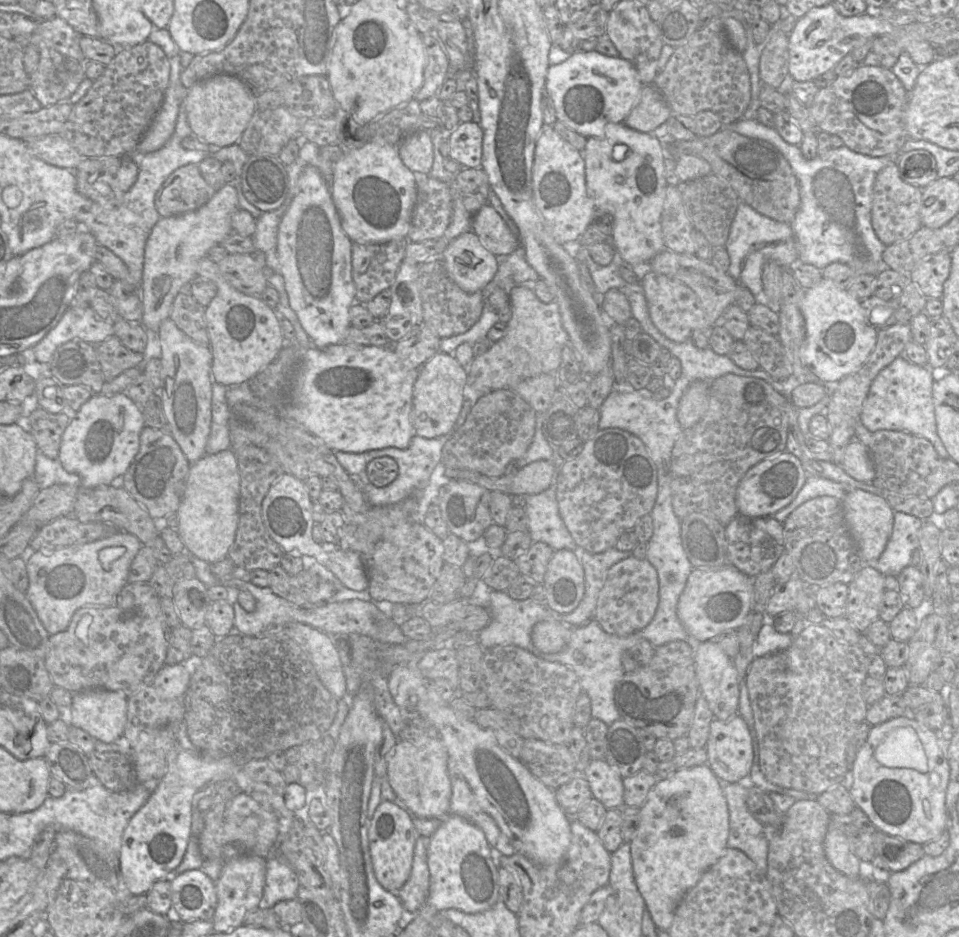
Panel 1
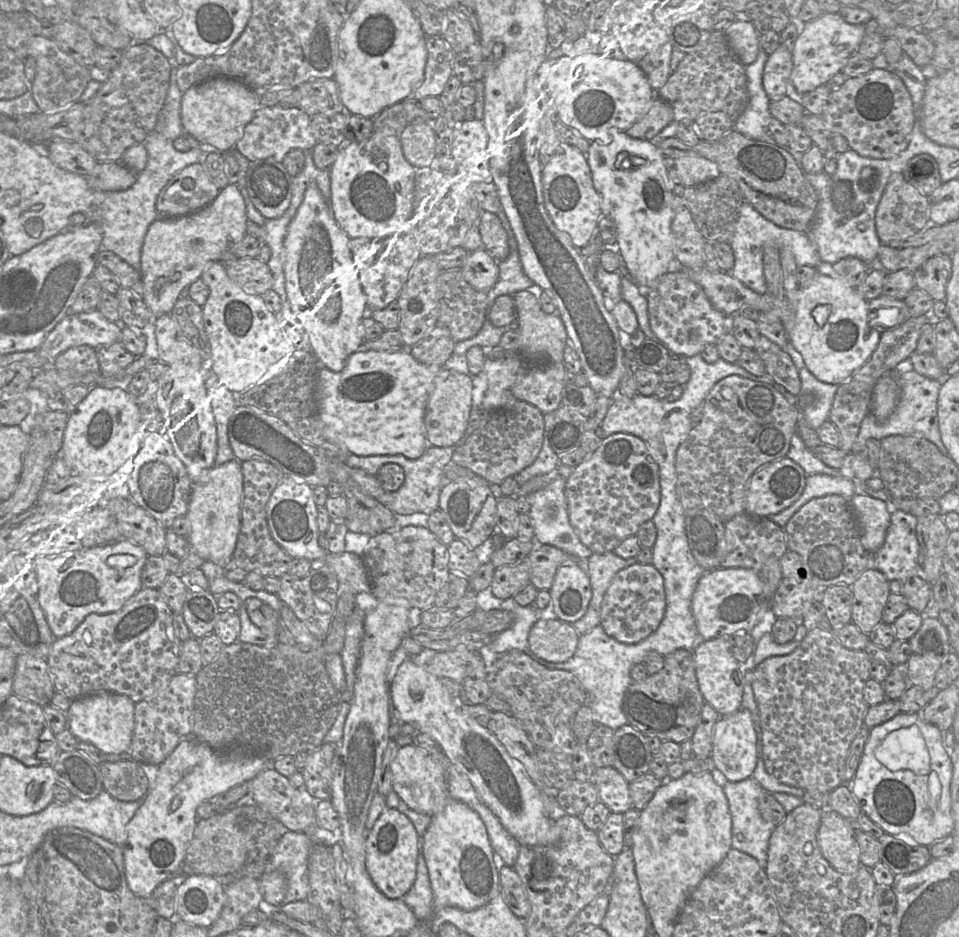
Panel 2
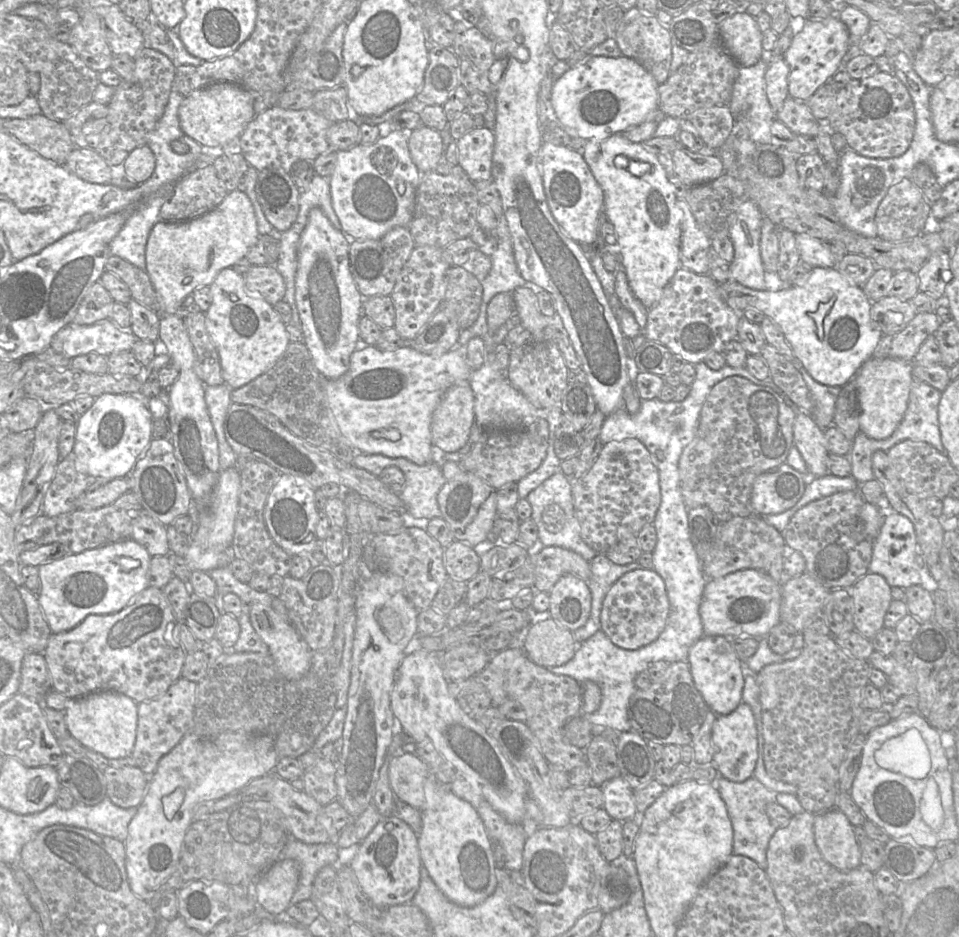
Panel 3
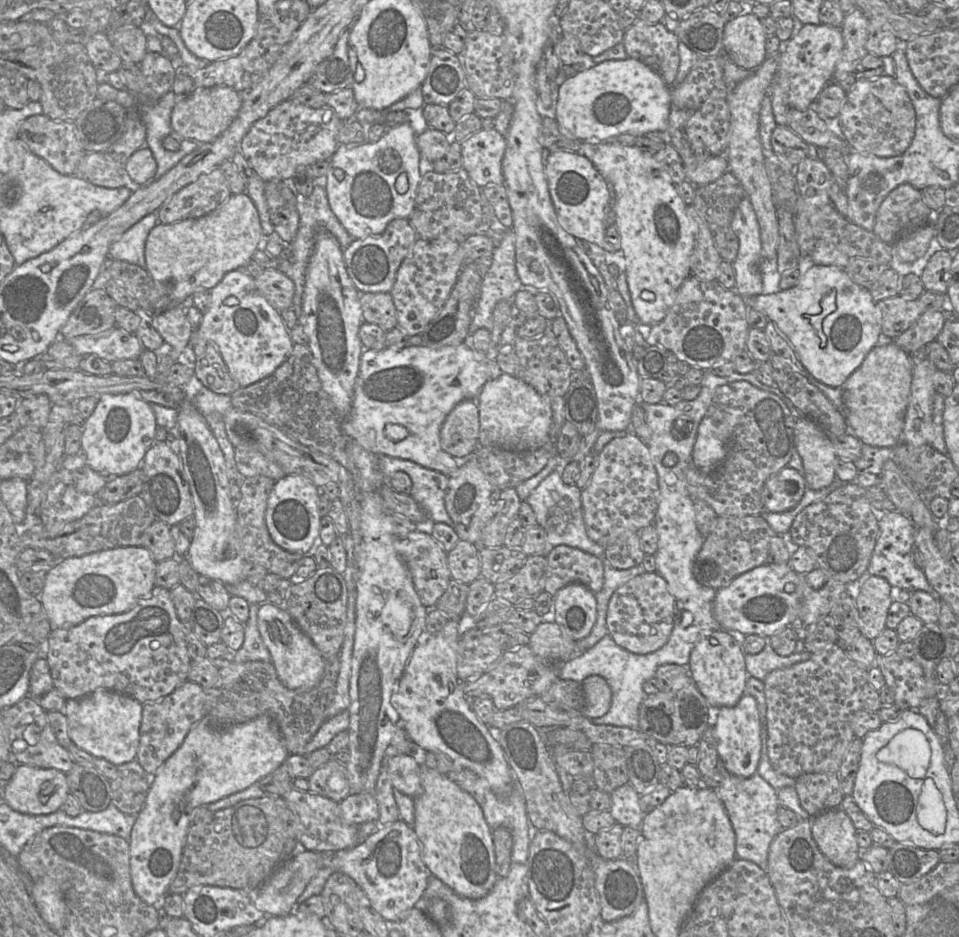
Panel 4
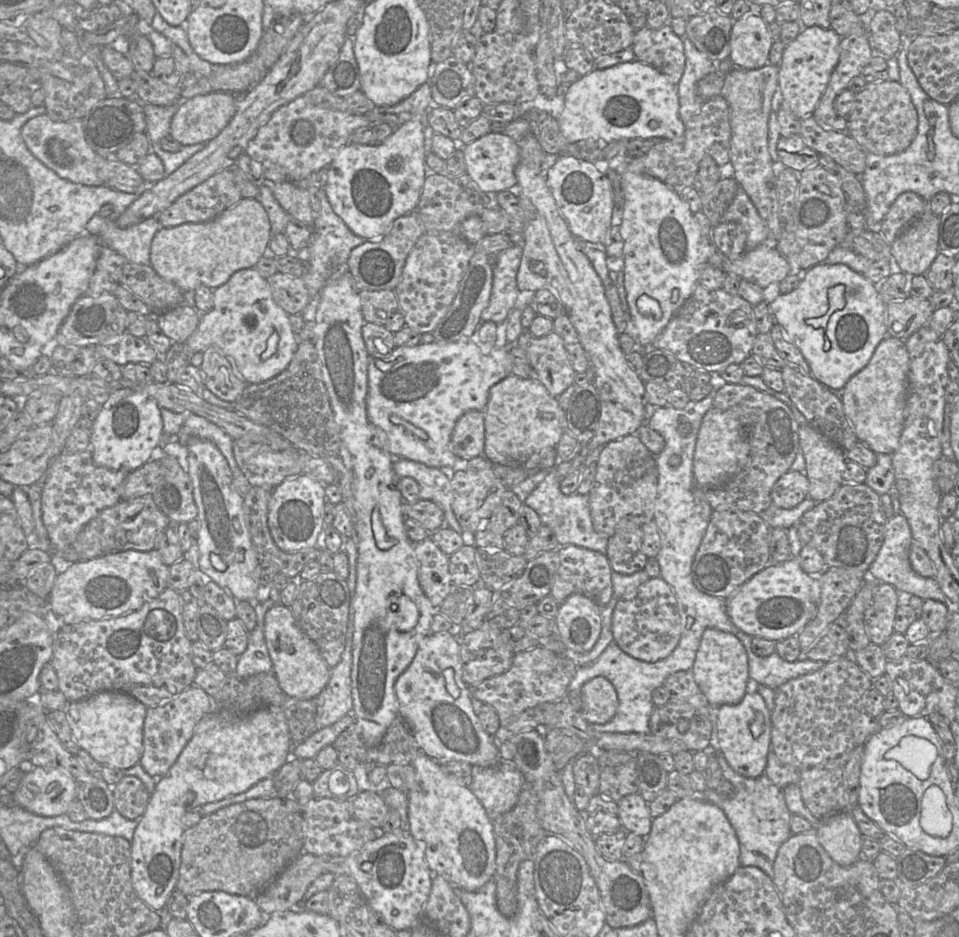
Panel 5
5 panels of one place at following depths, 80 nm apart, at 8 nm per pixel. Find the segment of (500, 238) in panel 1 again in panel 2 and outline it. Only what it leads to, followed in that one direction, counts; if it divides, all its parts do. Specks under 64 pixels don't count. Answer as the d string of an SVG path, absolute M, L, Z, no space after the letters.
M481 209L478 228L483 248L497 261L506 258L509 253L508 239L498 216L493 212Z

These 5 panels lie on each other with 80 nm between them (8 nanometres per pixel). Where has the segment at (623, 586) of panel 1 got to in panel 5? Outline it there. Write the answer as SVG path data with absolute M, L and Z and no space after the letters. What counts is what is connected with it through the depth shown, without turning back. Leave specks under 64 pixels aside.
M659 577L650 578L618 601L612 615L613 639L629 656L656 662L669 656L682 634L682 615L675 594L667 582Z

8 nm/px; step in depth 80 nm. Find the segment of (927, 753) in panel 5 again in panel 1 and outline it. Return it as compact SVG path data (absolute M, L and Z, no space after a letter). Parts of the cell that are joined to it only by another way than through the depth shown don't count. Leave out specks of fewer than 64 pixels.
M912 727L891 731L877 747L876 759L888 768L910 768L920 773L928 771L928 760L923 744Z

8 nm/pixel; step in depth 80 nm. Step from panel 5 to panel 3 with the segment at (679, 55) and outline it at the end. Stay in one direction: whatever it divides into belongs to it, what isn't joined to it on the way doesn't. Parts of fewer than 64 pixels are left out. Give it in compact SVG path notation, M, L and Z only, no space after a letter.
M637 6L626 10L615 32L615 40L623 56L636 60L658 84L667 80L670 75L673 42L667 26L655 15L645 14Z

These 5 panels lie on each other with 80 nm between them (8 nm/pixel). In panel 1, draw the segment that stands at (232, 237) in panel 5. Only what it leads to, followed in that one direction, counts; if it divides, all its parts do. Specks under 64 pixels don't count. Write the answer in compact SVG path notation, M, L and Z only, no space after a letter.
M225 183L199 209L161 217L154 225L145 246L143 276L139 287L143 303L142 325L145 329L158 331L162 322L170 319L174 299L181 288L197 276L199 261L233 232L231 216L239 208L236 189L230 183Z

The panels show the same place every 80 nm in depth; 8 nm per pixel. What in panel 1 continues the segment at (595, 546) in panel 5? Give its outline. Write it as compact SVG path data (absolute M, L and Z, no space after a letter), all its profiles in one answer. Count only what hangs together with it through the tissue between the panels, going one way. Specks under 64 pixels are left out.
M556 484L535 495L526 495L525 514L528 532L533 542L542 542L554 551L574 551L577 544L563 522L556 498Z

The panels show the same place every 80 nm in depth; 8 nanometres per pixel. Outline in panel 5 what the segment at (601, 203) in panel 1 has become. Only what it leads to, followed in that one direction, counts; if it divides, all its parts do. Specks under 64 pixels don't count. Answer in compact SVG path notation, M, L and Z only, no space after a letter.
M625 170L620 174L624 286L631 320L642 346L651 346L698 284L700 267L717 247L703 233L688 204L660 180Z

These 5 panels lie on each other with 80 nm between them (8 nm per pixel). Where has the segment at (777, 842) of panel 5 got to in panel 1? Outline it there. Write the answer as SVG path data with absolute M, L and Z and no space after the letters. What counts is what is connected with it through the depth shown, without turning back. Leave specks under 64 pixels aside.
M730 783L723 792L729 811L728 848L743 851L766 875L769 840L765 835L765 825L747 807L748 788L739 783Z

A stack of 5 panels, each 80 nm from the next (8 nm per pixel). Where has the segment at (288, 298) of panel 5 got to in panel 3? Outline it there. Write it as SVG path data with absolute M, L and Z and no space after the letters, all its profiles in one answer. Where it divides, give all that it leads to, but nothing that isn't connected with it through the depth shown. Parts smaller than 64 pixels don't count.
M252 265L242 276L250 294L259 296L272 306L283 300L285 281L274 265Z

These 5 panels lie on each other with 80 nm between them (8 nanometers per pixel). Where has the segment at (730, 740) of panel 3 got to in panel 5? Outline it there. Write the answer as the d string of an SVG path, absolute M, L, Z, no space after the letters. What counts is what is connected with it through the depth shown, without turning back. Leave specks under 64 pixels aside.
M748 691L737 704L715 707L718 749L729 765L742 776L755 778L764 774L771 744L772 721L763 697Z

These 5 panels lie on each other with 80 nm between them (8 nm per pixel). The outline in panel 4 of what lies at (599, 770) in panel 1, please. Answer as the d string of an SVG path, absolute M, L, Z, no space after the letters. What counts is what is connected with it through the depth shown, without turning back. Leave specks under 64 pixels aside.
M630 783L624 784L610 793L610 813L623 827L629 826L640 829L644 813L639 804L640 795Z

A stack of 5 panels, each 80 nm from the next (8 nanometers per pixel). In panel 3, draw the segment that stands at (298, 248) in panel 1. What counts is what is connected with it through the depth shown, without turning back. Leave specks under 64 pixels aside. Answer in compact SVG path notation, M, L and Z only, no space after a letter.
M319 207L309 211L297 257L295 301L304 343L319 373L325 378L337 379L349 369L351 354L368 345L360 339L359 333L364 298L350 271L348 240Z

